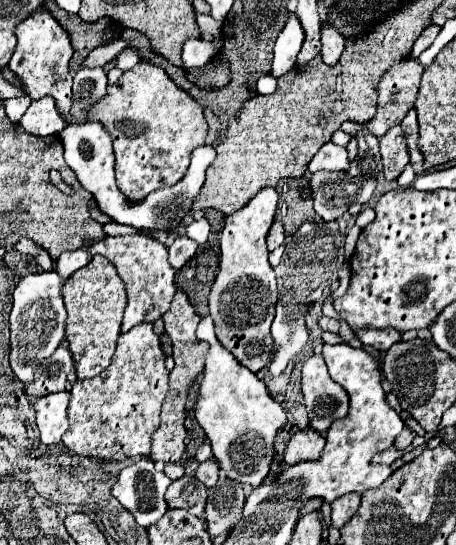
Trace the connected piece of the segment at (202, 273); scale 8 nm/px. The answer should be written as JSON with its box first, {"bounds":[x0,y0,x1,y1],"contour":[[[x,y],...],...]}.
{"bounds":[176,209,224,317],"contour":[[[206,209],[204,215],[212,227],[210,237],[198,249],[198,253],[176,271],[176,285],[186,291],[192,307],[200,317],[208,315],[208,293],[220,265],[220,231],[224,227],[224,215],[220,211]]]}

